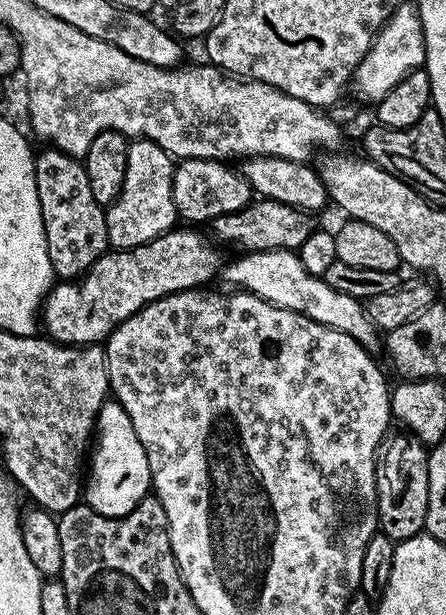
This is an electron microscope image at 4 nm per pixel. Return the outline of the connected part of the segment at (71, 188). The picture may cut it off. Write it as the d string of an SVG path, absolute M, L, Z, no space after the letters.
M48 146L45 149L44 153L36 156L38 206L42 206L42 226L46 230L46 246L50 254L53 273L61 281L67 282L83 276L109 247L106 212L101 204L94 202L94 194L90 191L90 178L86 174L83 163L77 157L60 152L54 147Z

